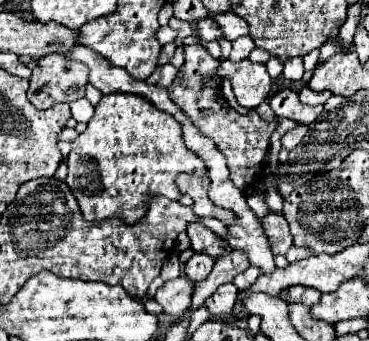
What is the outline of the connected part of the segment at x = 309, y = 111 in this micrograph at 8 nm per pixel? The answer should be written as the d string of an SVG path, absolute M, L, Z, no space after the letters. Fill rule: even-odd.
M280 88L270 98L270 108L278 118L290 118L298 124L312 124L316 116L322 112L322 106L304 106L298 100L298 94L290 88Z

